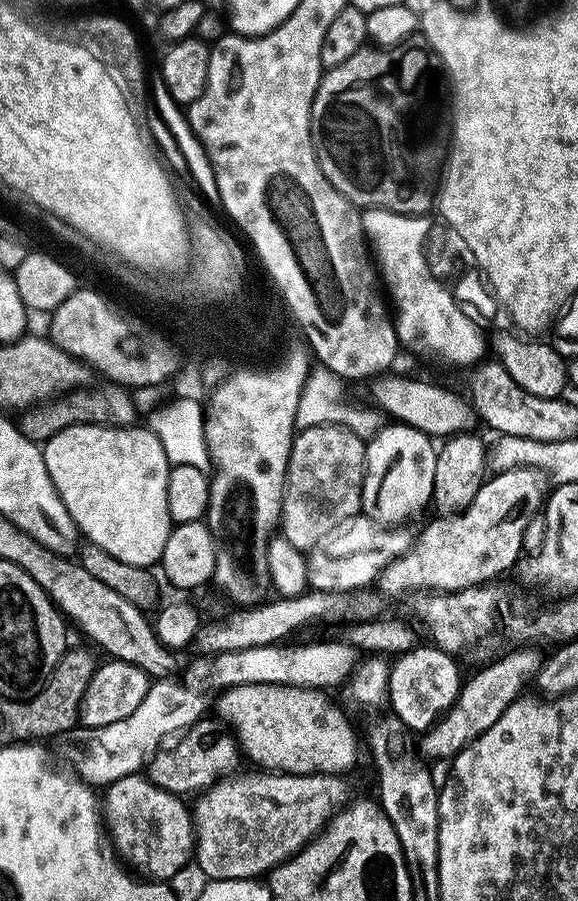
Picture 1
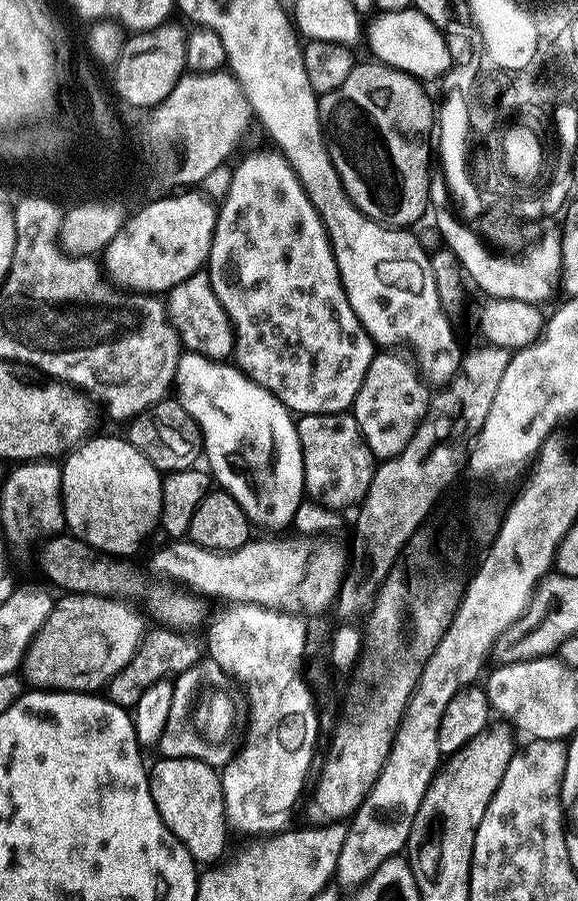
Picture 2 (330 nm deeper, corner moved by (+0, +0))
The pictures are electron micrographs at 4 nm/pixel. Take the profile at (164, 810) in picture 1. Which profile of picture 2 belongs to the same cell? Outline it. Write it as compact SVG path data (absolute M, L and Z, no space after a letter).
M164 756L148 773L154 806L167 828L186 846L200 866L212 866L228 844L230 825L224 813L224 782L221 773L190 758Z

